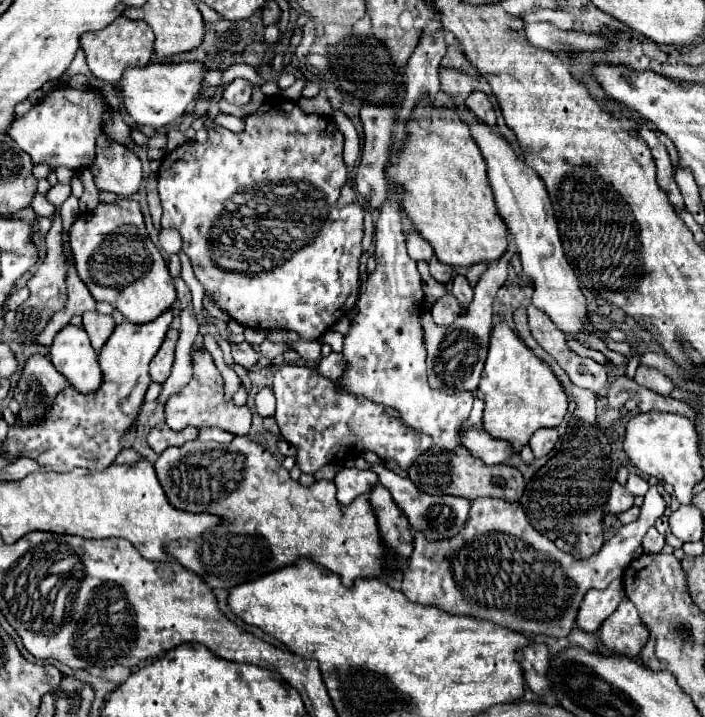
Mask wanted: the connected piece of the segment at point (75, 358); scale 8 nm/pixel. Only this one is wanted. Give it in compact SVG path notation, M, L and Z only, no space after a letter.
M67 324L59 330L51 344L53 366L69 380L71 386L81 392L91 392L101 386L101 368L97 364L97 354L91 348L89 336L83 328Z

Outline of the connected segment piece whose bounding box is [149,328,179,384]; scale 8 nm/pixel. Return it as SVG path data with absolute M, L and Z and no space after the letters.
M169 328L167 330L167 336L165 336L165 342L161 344L159 352L155 354L155 358L149 364L149 374L151 374L151 380L153 382L163 384L169 378L171 366L173 366L173 350L175 350L177 338L179 338L179 330Z

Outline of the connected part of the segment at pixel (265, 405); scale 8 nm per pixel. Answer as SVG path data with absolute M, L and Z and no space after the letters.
M263 388L255 398L255 410L265 418L275 416L275 396L271 394L271 388Z

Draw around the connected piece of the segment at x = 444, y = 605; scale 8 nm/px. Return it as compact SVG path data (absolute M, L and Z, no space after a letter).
M651 486L645 494L645 502L641 508L641 518L631 524L623 524L615 530L615 536L603 544L599 554L593 554L587 560L571 558L571 554L561 552L555 544L551 544L543 534L539 534L527 520L525 512L517 502L495 500L495 498L477 498L471 502L469 518L459 534L445 540L429 542L421 532L415 532L415 548L409 558L407 568L403 570L401 592L419 604L439 606L447 612L477 616L479 620L495 622L503 628L523 632L523 634L545 634L545 636L567 636L577 618L577 610L581 606L587 590L603 590L615 578L621 578L627 566L631 564L631 554L637 546L641 546L643 534L655 524L659 516L663 516L665 500L661 496L659 486Z

